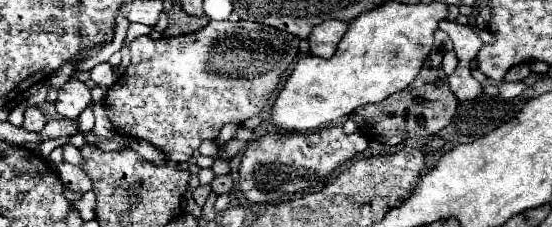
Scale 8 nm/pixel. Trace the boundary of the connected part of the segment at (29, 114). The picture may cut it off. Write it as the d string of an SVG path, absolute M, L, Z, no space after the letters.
M29 107L25 111L25 121L23 121L21 129L25 129L25 131L41 131L45 127L45 123L47 123L45 115L37 107Z

